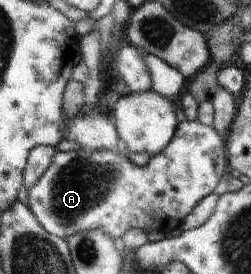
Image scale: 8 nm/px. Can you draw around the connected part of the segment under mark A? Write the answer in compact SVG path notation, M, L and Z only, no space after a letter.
M199 121L179 123L175 138L171 144L156 154L146 166L135 166L130 162L128 153L110 152L110 150L72 150L72 152L57 151L52 158L50 167L30 190L28 190L28 204L32 215L51 235L62 238L65 242L72 234L82 230L102 228L112 238L123 237L124 232L136 228L141 230L158 230L164 234L182 227L184 218L192 212L192 208L214 193L220 183L220 166L222 177L228 164L225 140L220 142L220 134L214 126L206 126Z

